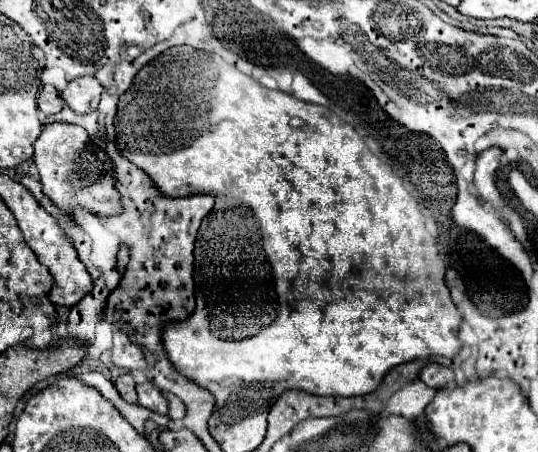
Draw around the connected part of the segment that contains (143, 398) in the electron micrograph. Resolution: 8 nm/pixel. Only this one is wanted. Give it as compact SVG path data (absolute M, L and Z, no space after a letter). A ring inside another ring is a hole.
M149 381L141 383L135 387L137 389L137 395L139 395L139 403L151 411L157 411L161 415L167 415L167 409L169 409L169 401L163 397L163 393Z

